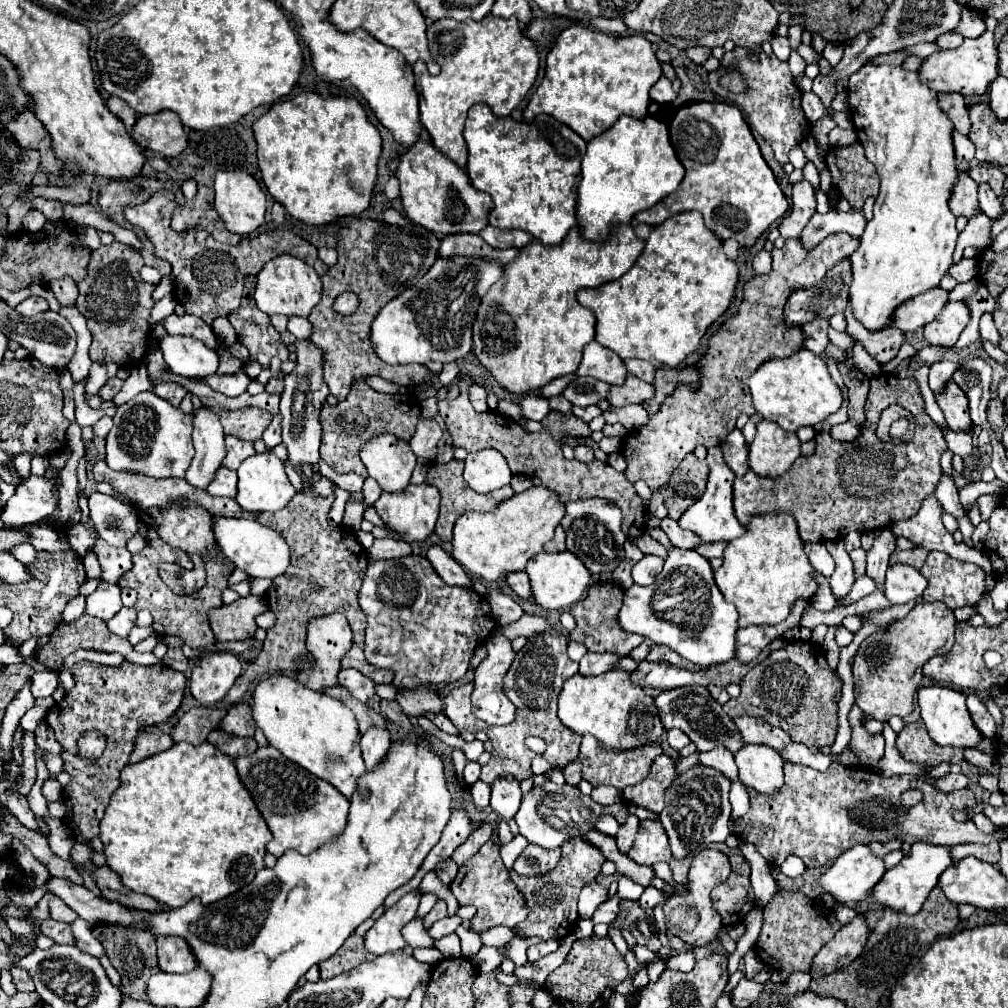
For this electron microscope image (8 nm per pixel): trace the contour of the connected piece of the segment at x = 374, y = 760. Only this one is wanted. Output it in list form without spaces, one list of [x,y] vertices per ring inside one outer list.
[[[373,726],[361,736],[361,750],[363,750],[363,762],[367,768],[375,768],[383,754],[387,754],[391,746],[391,734],[383,726]]]

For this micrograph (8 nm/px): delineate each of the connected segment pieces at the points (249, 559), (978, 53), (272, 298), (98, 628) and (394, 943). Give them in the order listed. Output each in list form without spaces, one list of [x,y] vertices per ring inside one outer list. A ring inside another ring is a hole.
[[[213,516],[213,536],[221,552],[231,558],[237,568],[245,570],[253,578],[277,578],[289,566],[289,546],[287,542],[271,528],[249,518],[225,518]]]
[[[985,18],[985,22],[987,22],[987,32],[983,36],[979,36],[975,40],[965,38],[963,44],[957,46],[955,50],[941,50],[941,52],[931,54],[919,70],[921,82],[925,86],[933,88],[935,92],[945,92],[945,94],[957,92],[963,98],[985,94],[987,88],[991,86],[991,82],[999,76],[999,70],[997,70],[999,52],[997,52],[995,38],[993,38],[993,30],[995,30],[997,22],[993,18]]]
[[[283,254],[273,258],[263,266],[261,274],[257,276],[255,286],[255,302],[257,308],[265,314],[285,314],[285,316],[309,316],[313,306],[321,300],[321,278],[299,258],[291,258]]]
[[[85,614],[71,626],[59,626],[51,634],[51,642],[37,652],[37,660],[47,668],[59,668],[63,660],[77,650],[75,646],[99,652],[119,652],[125,656],[133,652],[133,646],[107,630],[103,620]]]
[[[419,890],[405,894],[395,906],[385,910],[385,914],[375,922],[375,926],[365,936],[365,948],[371,954],[387,954],[405,948],[405,940],[401,938],[401,928],[415,918],[419,906]]]

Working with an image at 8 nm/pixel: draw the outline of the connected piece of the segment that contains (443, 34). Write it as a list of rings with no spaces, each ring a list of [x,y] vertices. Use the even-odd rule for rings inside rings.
[[[487,14],[483,20],[457,22],[453,18],[435,20],[427,26],[429,52],[441,66],[439,76],[431,76],[425,62],[415,62],[415,82],[419,92],[421,124],[427,128],[433,146],[465,170],[467,146],[463,140],[463,126],[467,110],[473,104],[485,102],[495,116],[509,116],[527,92],[533,88],[539,72],[539,56],[533,40],[529,40],[517,18],[497,18]]]

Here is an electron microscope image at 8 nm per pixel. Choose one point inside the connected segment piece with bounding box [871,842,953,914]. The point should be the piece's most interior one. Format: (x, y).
(905, 887)

